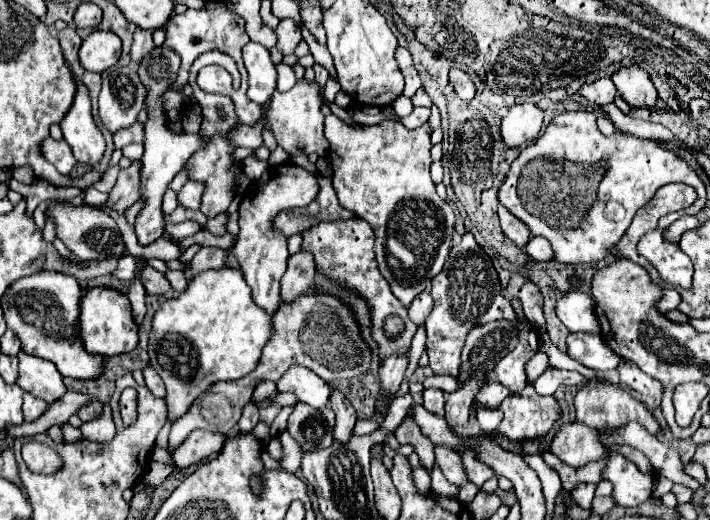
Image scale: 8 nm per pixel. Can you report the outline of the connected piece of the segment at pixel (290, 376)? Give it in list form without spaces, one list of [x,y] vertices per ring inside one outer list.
[[[301,366],[289,368],[289,372],[285,372],[285,376],[277,382],[277,390],[293,392],[299,402],[309,404],[315,410],[323,410],[329,404],[329,396],[333,392],[325,380]]]

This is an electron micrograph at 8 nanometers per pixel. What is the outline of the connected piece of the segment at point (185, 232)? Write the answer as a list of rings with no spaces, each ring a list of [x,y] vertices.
[[[185,221],[177,224],[167,224],[167,226],[165,226],[165,232],[169,232],[173,240],[179,240],[179,238],[192,236],[200,230],[200,225],[194,221]]]

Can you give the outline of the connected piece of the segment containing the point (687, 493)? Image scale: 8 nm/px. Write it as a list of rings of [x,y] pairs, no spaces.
[[[673,484],[671,492],[677,496],[679,504],[687,504],[691,500],[691,496],[693,496],[693,490],[687,488],[687,486],[683,486],[683,484]]]

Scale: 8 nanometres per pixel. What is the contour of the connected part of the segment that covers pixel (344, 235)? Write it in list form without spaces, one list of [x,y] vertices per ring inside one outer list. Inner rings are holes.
[[[349,218],[349,220],[335,220],[335,222],[321,222],[309,230],[305,230],[303,234],[303,244],[301,250],[303,252],[311,252],[315,256],[315,264],[317,264],[317,272],[325,274],[325,278],[329,278],[331,282],[343,286],[343,288],[351,288],[355,290],[359,296],[365,298],[369,312],[371,312],[371,334],[373,340],[377,342],[379,348],[379,362],[383,364],[383,360],[387,360],[389,356],[397,354],[397,356],[405,356],[411,348],[411,340],[417,332],[417,326],[409,320],[407,310],[401,306],[401,302],[393,296],[387,280],[381,276],[379,268],[377,268],[377,260],[373,254],[373,230],[369,228],[369,224],[363,218]],[[389,314],[397,314],[403,322],[405,322],[405,332],[397,338],[397,340],[387,340],[383,336],[383,320]]]

